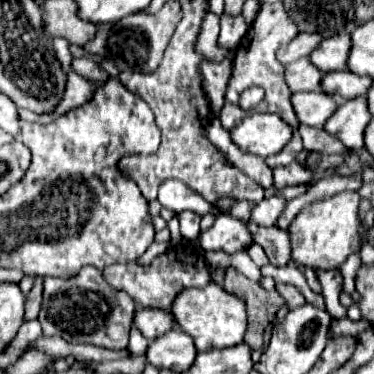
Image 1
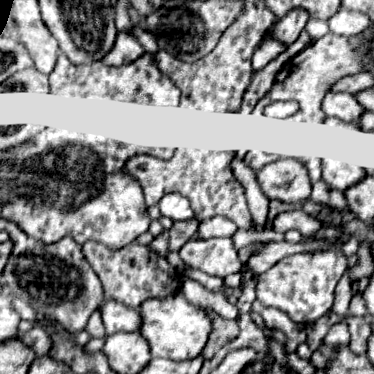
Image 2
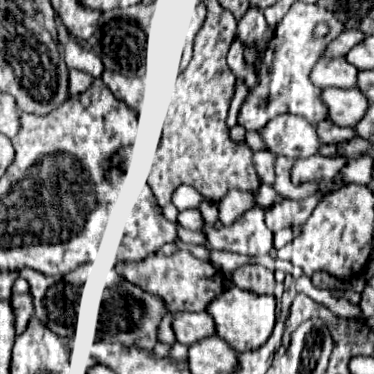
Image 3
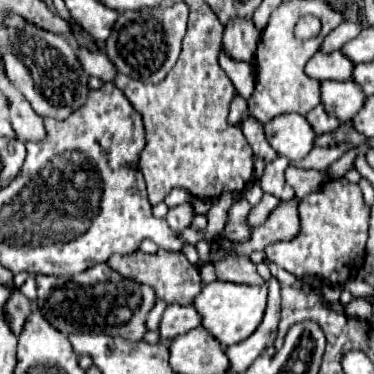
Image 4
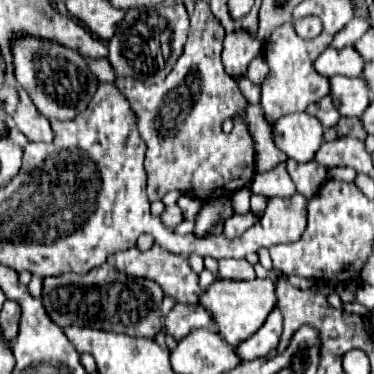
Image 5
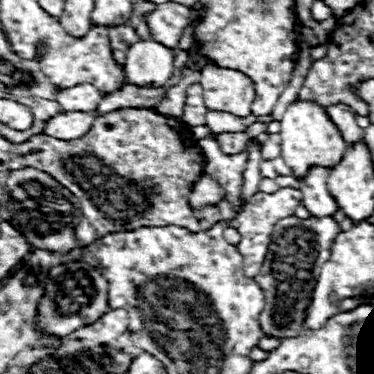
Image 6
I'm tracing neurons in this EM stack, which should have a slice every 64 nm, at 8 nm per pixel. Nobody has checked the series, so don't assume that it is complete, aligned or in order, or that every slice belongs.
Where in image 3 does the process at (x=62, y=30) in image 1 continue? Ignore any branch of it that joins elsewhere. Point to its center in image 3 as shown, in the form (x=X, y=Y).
(x=78, y=21)

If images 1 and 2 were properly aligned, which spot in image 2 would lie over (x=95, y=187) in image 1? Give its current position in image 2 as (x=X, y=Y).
(x=100, y=174)

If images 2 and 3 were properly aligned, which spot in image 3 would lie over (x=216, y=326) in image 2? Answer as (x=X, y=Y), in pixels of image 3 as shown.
(x=273, y=306)

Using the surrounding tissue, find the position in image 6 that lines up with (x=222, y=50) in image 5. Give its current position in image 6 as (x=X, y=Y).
(x=55, y=137)

